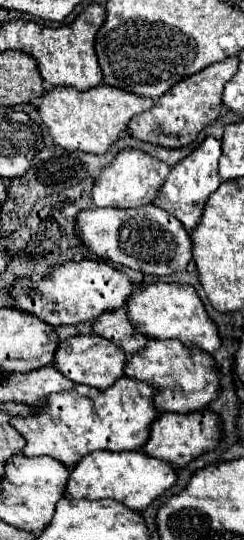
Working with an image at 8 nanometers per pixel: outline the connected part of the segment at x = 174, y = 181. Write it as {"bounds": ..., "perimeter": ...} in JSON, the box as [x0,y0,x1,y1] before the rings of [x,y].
{"bounds":[154,136,222,230],"perimeter":[[[208,136],[190,156],[186,156],[184,160],[180,160],[168,174],[166,182],[162,184],[154,204],[162,210],[166,210],[168,214],[176,216],[188,230],[192,230],[204,210],[204,204],[208,200],[208,196],[220,186],[220,176],[218,176],[218,158],[220,158],[222,150],[220,150],[220,140]]]}

